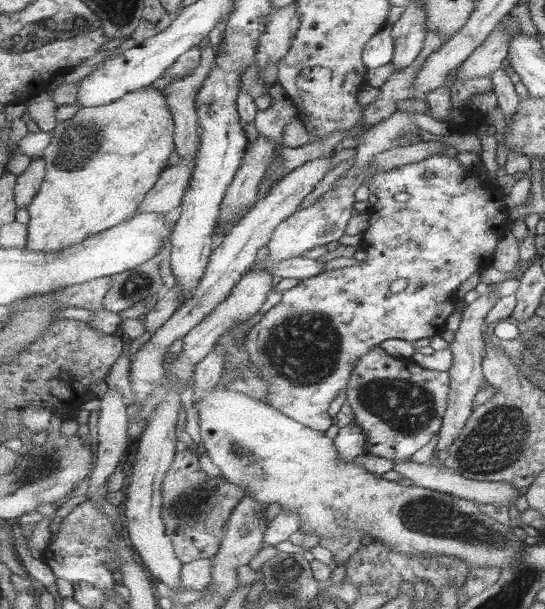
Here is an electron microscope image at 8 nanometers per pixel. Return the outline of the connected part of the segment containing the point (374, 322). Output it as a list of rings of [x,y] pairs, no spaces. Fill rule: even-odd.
[[[444,153],[436,154],[436,156],[430,156],[418,163],[402,165],[402,167],[386,171],[383,169],[382,171],[376,171],[370,178],[368,188],[370,193],[376,195],[378,202],[367,211],[370,217],[369,226],[363,232],[361,244],[361,248],[367,252],[367,258],[364,258],[358,265],[350,265],[322,272],[320,275],[302,280],[300,284],[284,291],[281,301],[264,313],[262,319],[252,327],[248,338],[246,338],[246,349],[250,353],[250,361],[254,363],[254,367],[258,367],[258,371],[262,373],[262,377],[266,377],[266,381],[270,381],[270,396],[268,396],[267,403],[281,410],[282,413],[293,418],[295,421],[301,422],[302,425],[309,426],[311,429],[324,434],[330,427],[335,425],[334,421],[332,421],[332,415],[328,413],[328,409],[330,409],[332,401],[340,395],[338,391],[348,387],[350,378],[353,375],[353,369],[358,364],[358,360],[372,348],[380,346],[387,339],[404,339],[404,341],[412,342],[433,338],[446,331],[448,317],[454,313],[457,307],[456,291],[458,291],[458,287],[470,275],[474,275],[476,272],[480,273],[488,266],[493,266],[496,245],[505,236],[504,234],[511,229],[509,208],[504,202],[506,194],[494,189],[496,187],[495,182],[485,179],[484,176],[476,176],[474,168],[466,169],[454,156],[448,157]],[[428,171],[432,173],[430,178],[426,176]],[[402,191],[410,195],[408,200],[398,201],[396,199],[396,193],[402,193]],[[400,279],[408,281],[406,288],[402,292],[392,293],[392,283],[400,281]]]

